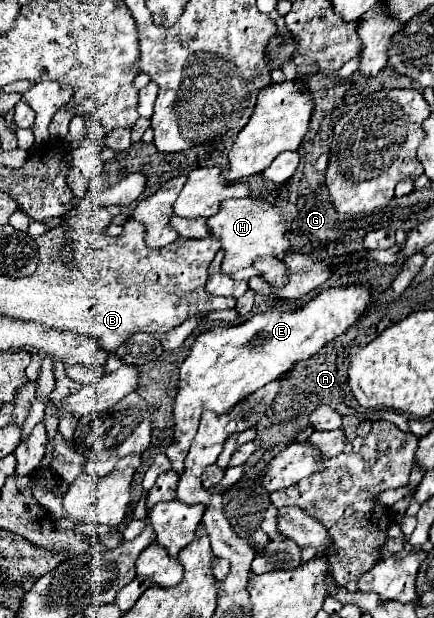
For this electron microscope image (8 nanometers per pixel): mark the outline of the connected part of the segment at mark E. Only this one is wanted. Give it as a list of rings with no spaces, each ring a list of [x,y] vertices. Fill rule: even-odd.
[[[352,283],[342,287],[322,289],[314,299],[298,309],[258,313],[230,327],[212,327],[196,337],[188,357],[180,365],[180,385],[174,403],[174,443],[166,449],[172,469],[182,475],[188,447],[196,435],[200,415],[210,409],[228,413],[248,393],[288,373],[298,361],[306,361],[320,347],[342,335],[372,301],[372,285]]]

